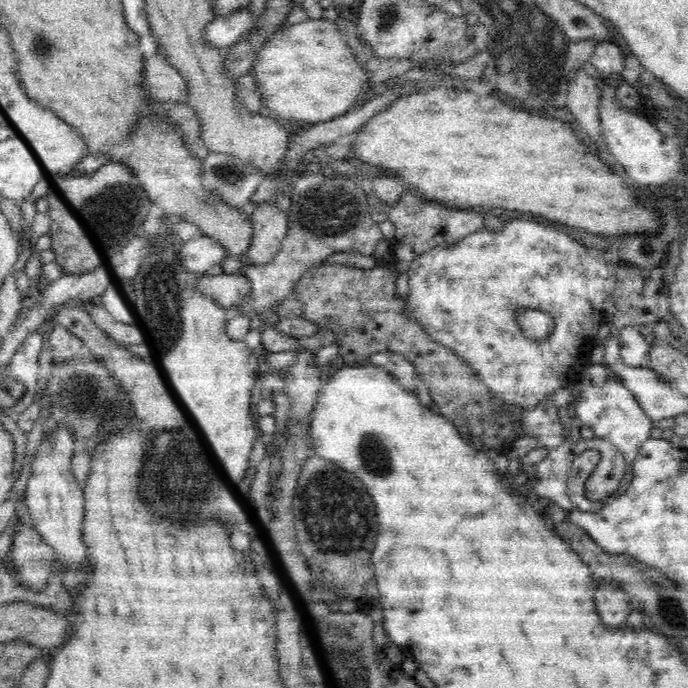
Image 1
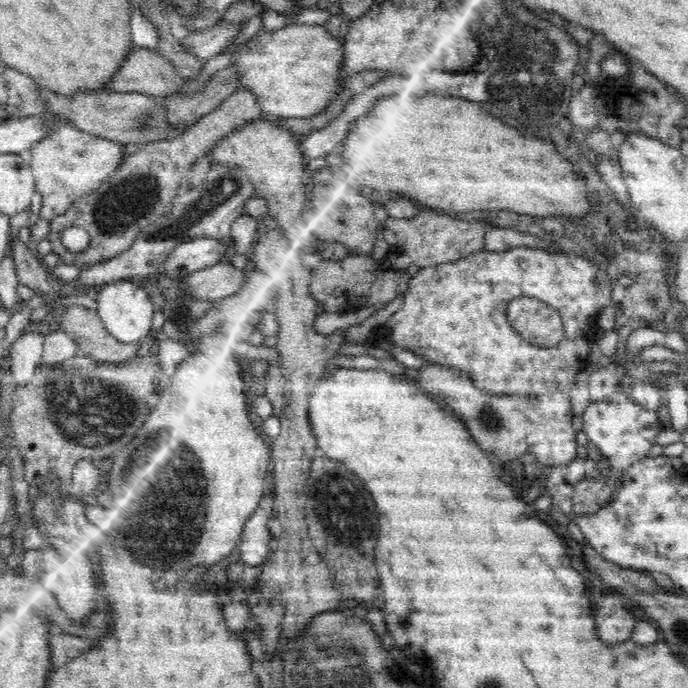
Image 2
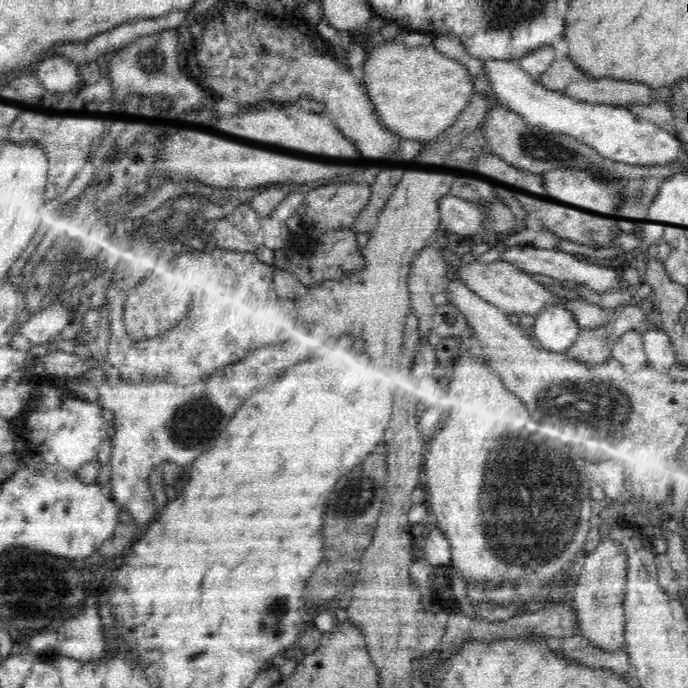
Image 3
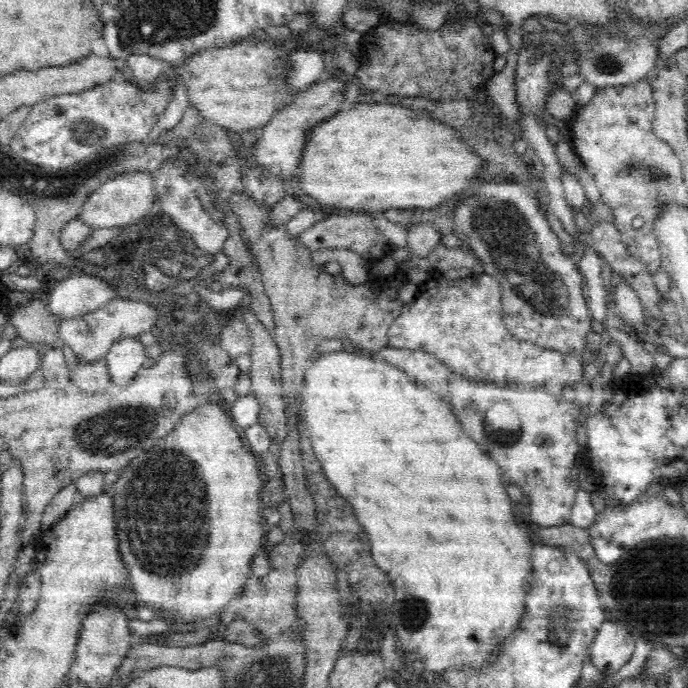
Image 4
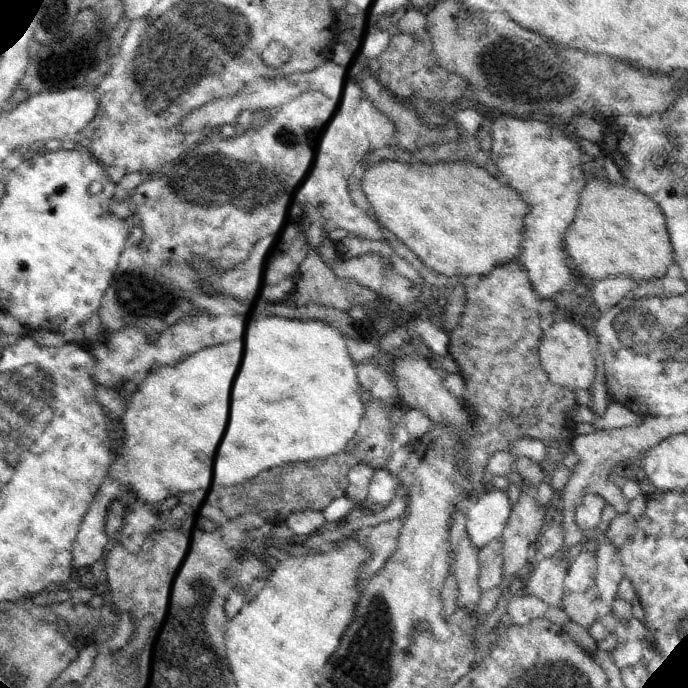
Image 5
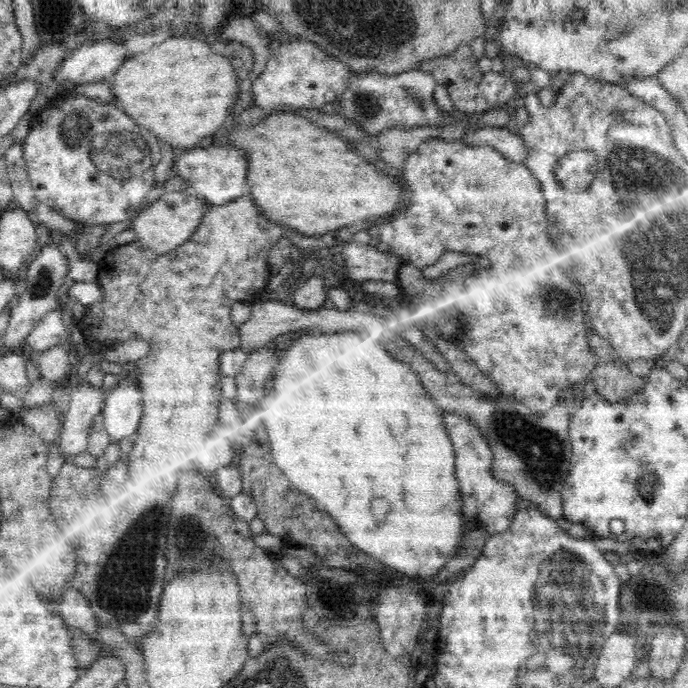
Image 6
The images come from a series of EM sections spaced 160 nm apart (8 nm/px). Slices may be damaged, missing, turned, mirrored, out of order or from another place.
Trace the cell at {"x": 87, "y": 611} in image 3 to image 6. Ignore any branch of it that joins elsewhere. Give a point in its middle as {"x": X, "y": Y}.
{"x": 616, "y": 661}

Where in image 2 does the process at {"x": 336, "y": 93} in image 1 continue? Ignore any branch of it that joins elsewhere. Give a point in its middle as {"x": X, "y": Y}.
{"x": 293, "y": 73}

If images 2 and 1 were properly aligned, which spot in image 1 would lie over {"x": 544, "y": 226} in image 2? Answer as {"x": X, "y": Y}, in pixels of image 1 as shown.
{"x": 541, "y": 225}

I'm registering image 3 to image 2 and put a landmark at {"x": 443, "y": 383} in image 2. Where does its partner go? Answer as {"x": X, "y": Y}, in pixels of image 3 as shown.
{"x": 247, "y": 376}

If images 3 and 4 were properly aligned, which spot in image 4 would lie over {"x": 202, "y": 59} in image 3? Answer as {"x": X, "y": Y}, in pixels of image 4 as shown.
{"x": 477, "y": 50}

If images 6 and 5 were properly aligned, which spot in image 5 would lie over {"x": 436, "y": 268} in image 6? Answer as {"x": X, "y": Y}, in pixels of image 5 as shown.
{"x": 306, "y": 227}

